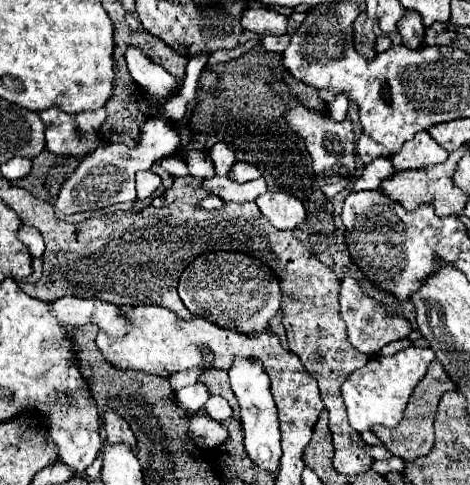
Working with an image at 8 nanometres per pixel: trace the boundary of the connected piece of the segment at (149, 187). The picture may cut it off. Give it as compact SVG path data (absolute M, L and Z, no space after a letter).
M153 171L137 173L137 199L143 201L143 199L151 197L159 185L161 185L161 177L157 173L153 173Z

